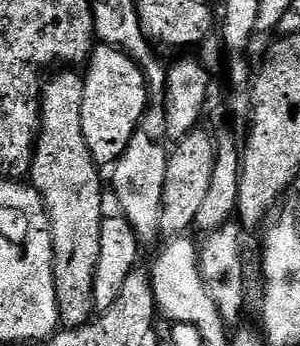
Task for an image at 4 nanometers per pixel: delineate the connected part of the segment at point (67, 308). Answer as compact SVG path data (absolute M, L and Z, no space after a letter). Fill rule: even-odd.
M77 71L61 72L65 73L57 73L53 78L50 76L44 82L41 90L41 128L37 134L37 144L33 150L33 166L30 167L27 177L33 188L39 191L39 195L45 204L45 213L49 216L49 230L53 239L55 299L57 300L57 310L61 316L60 324L71 329L77 329L80 325L85 325L93 320L95 316L95 310L93 310L93 305L95 306L95 271L99 267L99 239L103 236L103 219L106 216L107 209L105 209L105 189L101 186L102 170L97 166L95 159L91 155L91 147L87 147L87 139L83 139L83 87L85 86L85 78Z

